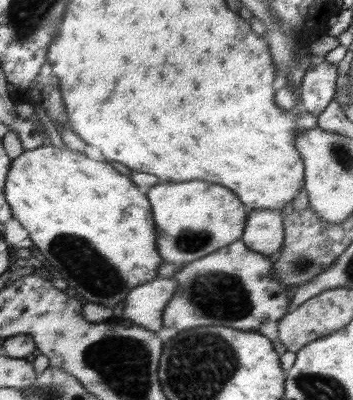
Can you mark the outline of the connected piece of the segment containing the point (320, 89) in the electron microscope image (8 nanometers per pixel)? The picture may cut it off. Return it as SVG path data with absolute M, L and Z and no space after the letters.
M324 57L318 58L306 71L302 79L299 108L319 116L336 97L337 65Z

